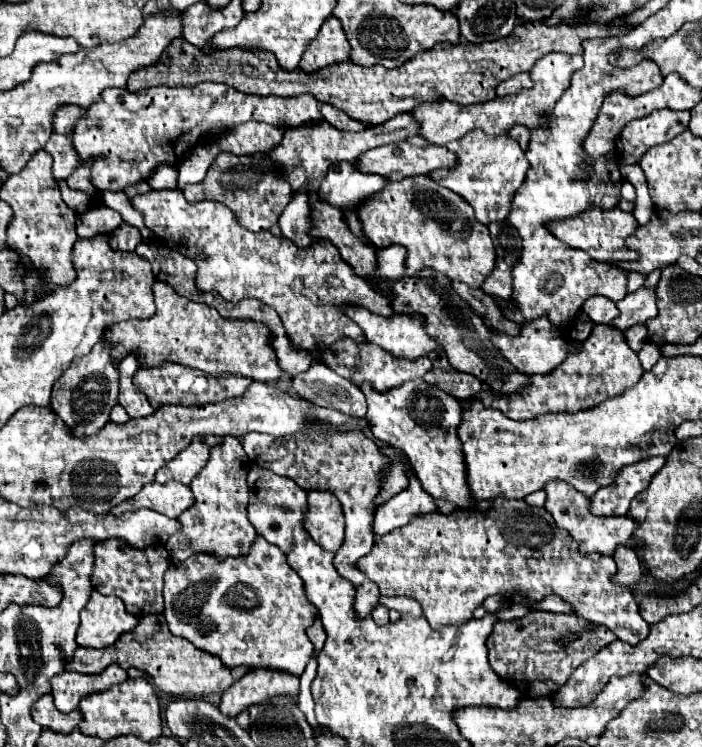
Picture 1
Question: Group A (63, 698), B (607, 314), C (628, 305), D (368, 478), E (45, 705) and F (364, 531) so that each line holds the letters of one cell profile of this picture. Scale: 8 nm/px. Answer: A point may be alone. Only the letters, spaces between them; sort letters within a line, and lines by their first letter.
A
B
C
D F
E

